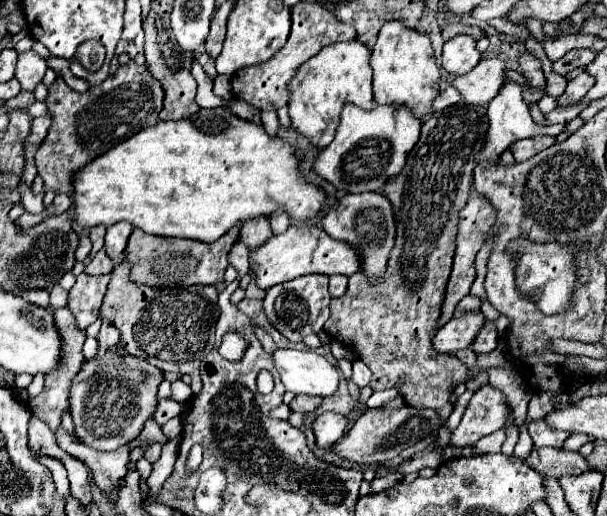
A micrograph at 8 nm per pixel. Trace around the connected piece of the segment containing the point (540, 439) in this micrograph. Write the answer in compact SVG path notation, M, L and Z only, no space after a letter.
M533 420L529 422L529 434L533 438L535 448L543 446L553 446L553 448L563 448L563 440L567 440L571 434L569 432L559 432L547 426L545 420Z

